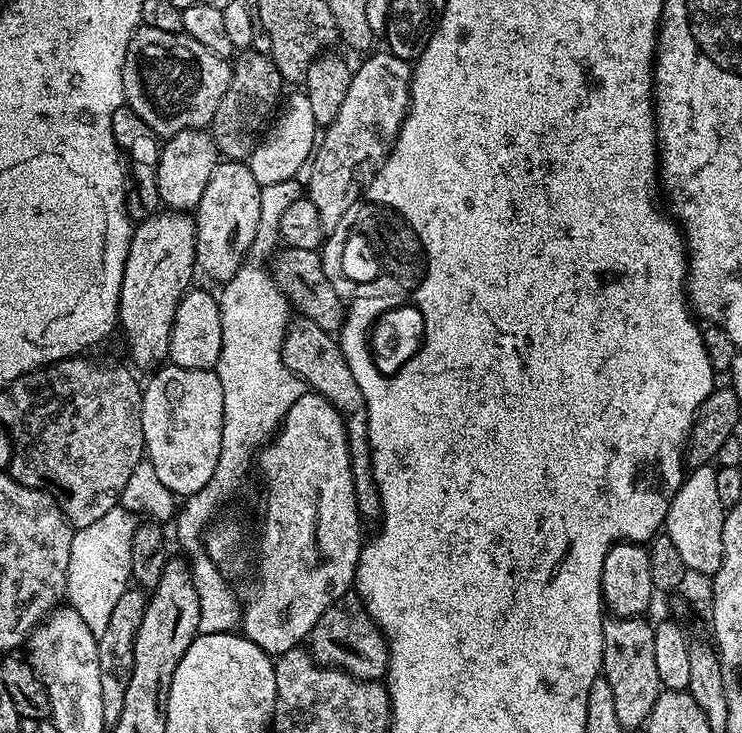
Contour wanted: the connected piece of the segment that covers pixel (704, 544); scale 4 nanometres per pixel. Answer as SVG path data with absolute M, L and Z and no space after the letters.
M705 466L691 469L676 491L672 505L668 507L666 533L681 554L686 568L693 573L696 571L714 574L718 570L722 558L722 522L725 511L724 504L718 498L716 468Z

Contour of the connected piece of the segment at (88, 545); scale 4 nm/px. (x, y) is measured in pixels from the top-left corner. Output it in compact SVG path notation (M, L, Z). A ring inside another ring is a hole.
M117 506L102 514L98 522L90 522L90 526L75 529L72 533L66 600L70 607L82 614L82 622L86 622L97 638L106 630L118 598L129 591L132 580L132 539L137 523L136 513Z

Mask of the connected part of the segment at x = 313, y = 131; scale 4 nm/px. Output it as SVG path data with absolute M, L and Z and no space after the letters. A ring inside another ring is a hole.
M307 94L299 95L290 97L288 105L286 100L283 105L284 113L282 108L247 158L246 163L250 173L254 174L254 178L260 185L286 182L295 178L300 167L309 163L314 155L314 149L318 143L318 125L314 122L314 109L310 106L310 98Z

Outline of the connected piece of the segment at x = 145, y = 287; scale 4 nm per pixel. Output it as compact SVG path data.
M157 210L133 227L130 250L126 254L126 270L122 274L118 328L119 331L124 331L124 336L128 339L128 352L133 360L131 363L137 369L155 370L168 360L168 339L174 314L193 283L192 272L196 271L196 222L189 213Z

